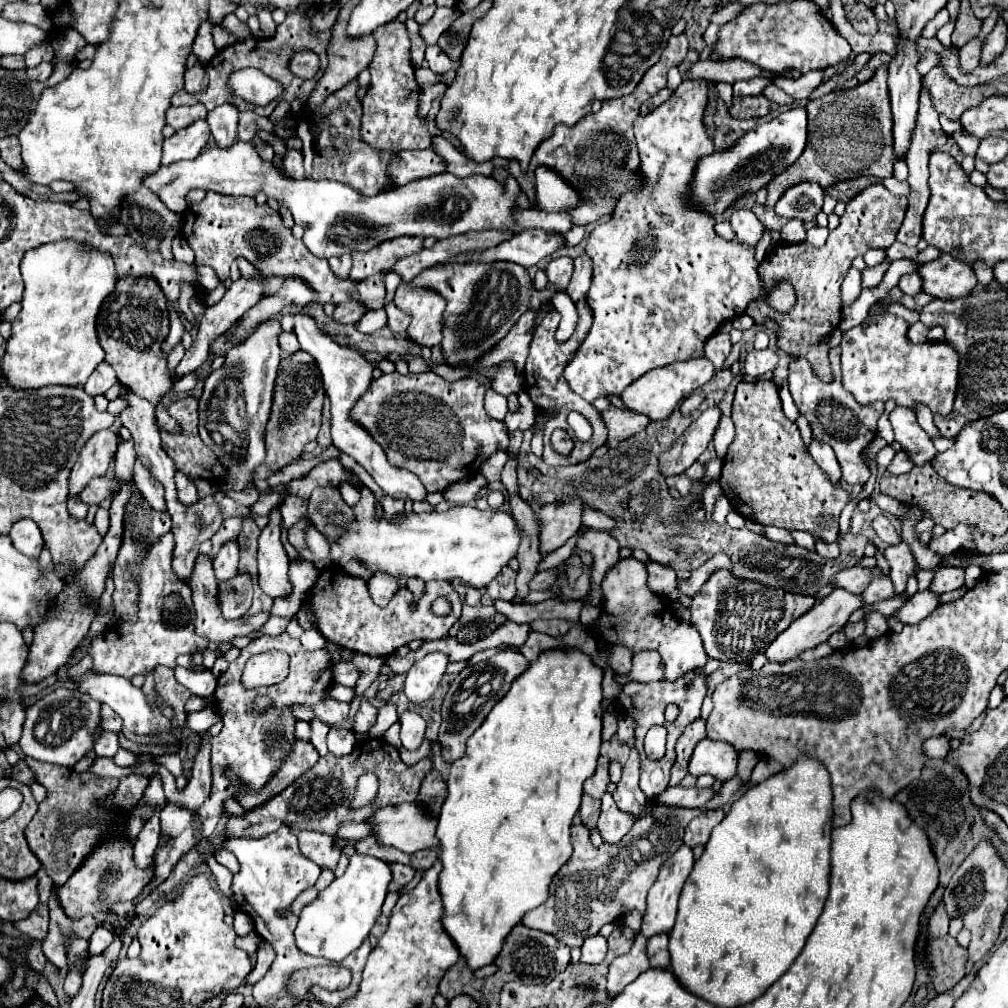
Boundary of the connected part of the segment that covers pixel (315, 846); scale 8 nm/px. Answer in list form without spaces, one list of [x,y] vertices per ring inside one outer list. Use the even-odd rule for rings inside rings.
[[[303,831],[297,835],[297,839],[299,839],[299,851],[303,851],[303,855],[307,855],[319,867],[335,871],[341,856],[341,850],[333,847],[336,837],[319,831]]]

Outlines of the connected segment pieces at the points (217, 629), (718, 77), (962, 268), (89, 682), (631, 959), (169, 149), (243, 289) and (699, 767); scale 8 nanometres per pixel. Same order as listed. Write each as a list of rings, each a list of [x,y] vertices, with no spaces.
[[[201,555],[197,557],[197,563],[193,567],[193,573],[191,573],[191,579],[189,579],[189,587],[193,591],[193,607],[195,607],[195,633],[205,637],[207,641],[211,643],[221,643],[221,641],[231,641],[233,637],[239,637],[239,635],[249,635],[253,631],[257,631],[269,617],[269,613],[257,613],[253,615],[253,619],[239,619],[239,621],[227,621],[223,619],[221,615],[221,609],[219,609],[219,599],[217,599],[217,581],[215,581],[215,575],[213,575],[213,565],[211,565],[211,559]]]
[[[705,59],[699,61],[697,65],[691,67],[689,71],[691,79],[707,79],[707,81],[727,81],[727,83],[735,83],[735,81],[743,81],[743,79],[751,79],[751,77],[775,77],[773,71],[765,71],[761,67],[757,67],[755,63],[749,63],[745,59]]]
[[[947,255],[923,263],[917,273],[923,281],[921,291],[937,299],[967,297],[977,285],[977,277],[973,269]]]
[[[89,669],[85,673],[85,677],[77,679],[77,691],[81,693],[87,693],[91,695],[95,701],[103,703],[103,705],[109,705],[121,719],[123,719],[123,727],[131,733],[137,733],[137,735],[151,735],[151,733],[157,733],[157,731],[169,731],[171,727],[171,721],[165,719],[159,709],[153,705],[153,709],[149,707],[147,699],[145,699],[145,693],[137,687],[131,685],[131,681],[123,679],[123,677],[115,677],[115,675],[103,675],[95,669]]]
[[[637,935],[629,953],[615,957],[607,973],[607,995],[617,997],[631,981],[635,981],[643,971],[647,971],[647,955],[643,955],[647,939]]]
[[[197,121],[191,127],[185,127],[183,131],[175,131],[169,139],[163,143],[163,165],[171,165],[175,161],[191,161],[195,159],[203,147],[207,145],[211,131],[205,121]]]
[[[257,275],[257,279],[243,279],[243,277],[241,277],[239,281],[235,281],[235,283],[227,289],[225,297],[223,297],[217,305],[213,305],[213,307],[209,307],[209,309],[205,311],[205,315],[201,317],[201,323],[199,323],[197,339],[193,339],[193,345],[185,351],[185,357],[183,357],[181,363],[175,367],[173,379],[181,379],[183,375],[193,373],[193,371],[199,369],[199,365],[209,357],[211,343],[213,343],[217,337],[225,335],[225,333],[239,321],[239,317],[241,317],[247,309],[251,309],[253,305],[257,305],[257,301],[261,299],[261,293],[263,293],[263,283],[265,283],[265,279],[259,277],[259,275]]]
[[[703,739],[693,753],[689,773],[699,777],[703,773],[713,775],[719,781],[727,781],[737,773],[737,751],[729,743]]]

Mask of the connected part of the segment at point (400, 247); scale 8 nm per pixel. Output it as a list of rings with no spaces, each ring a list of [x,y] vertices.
[[[403,237],[403,239],[393,239],[387,243],[381,243],[373,247],[367,253],[353,253],[353,269],[349,273],[351,281],[365,281],[371,275],[383,273],[391,269],[399,259],[419,253],[423,239],[415,237]]]

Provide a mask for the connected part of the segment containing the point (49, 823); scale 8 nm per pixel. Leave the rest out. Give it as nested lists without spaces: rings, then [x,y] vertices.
[[[25,759],[25,763],[35,773],[37,781],[47,789],[47,797],[39,803],[39,811],[25,829],[25,837],[55,887],[61,887],[91,855],[91,847],[107,837],[107,819],[113,819],[113,809],[105,809],[101,799],[119,787],[119,779],[77,773],[73,769],[55,767],[53,763],[43,763],[37,759]]]

